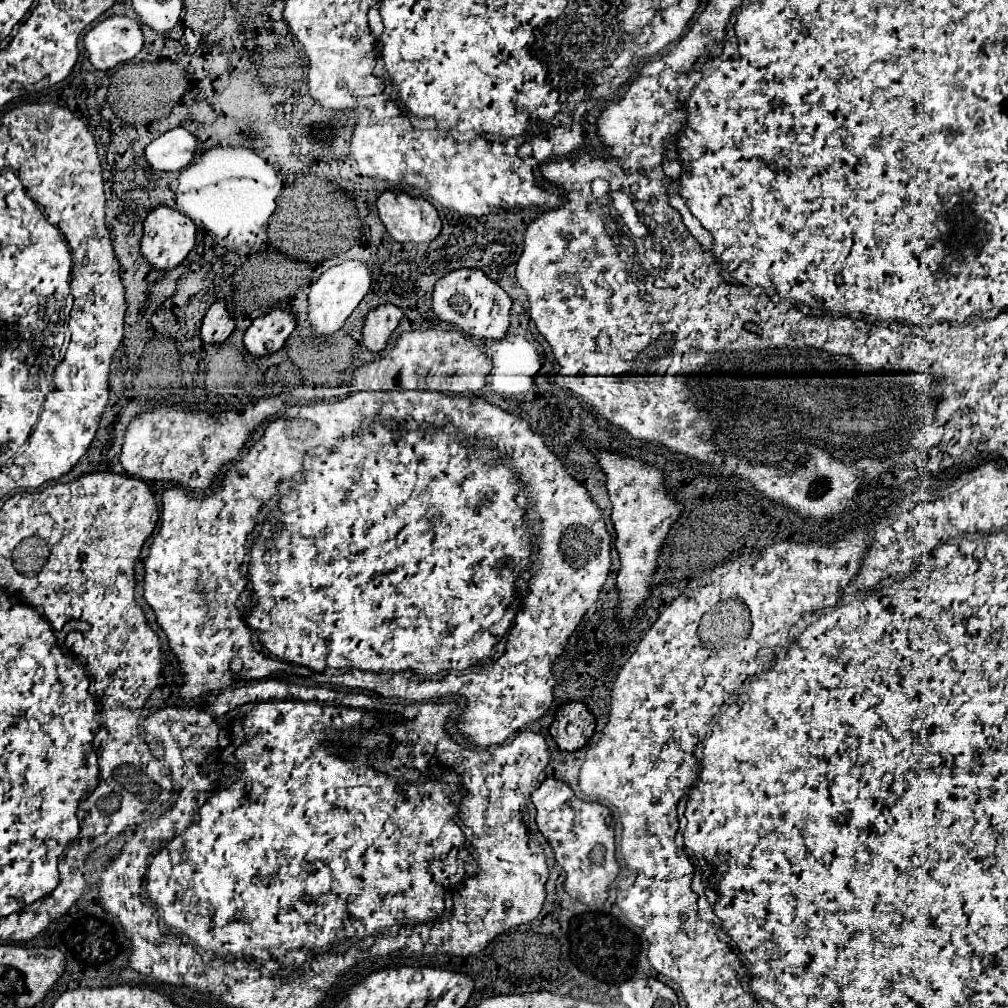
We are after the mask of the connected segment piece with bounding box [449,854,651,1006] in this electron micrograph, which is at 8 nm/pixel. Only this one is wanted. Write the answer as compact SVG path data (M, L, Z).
M549 854L549 870L551 870L551 876L549 876L549 880L547 880L547 902L545 902L545 906L543 906L543 910L541 910L541 914L539 914L539 918L535 918L535 922L529 922L529 924L525 924L525 926L519 926L519 928L515 928L515 930L509 930L507 934L501 934L499 938L495 938L495 942L481 954L481 956L477 956L477 958L451 958L451 968L453 970L457 970L457 972L463 972L463 974L467 974L467 976L471 976L473 978L473 982L475 982L475 990L473 990L473 994L471 994L471 1004L475 1006L475 1004L479 1004L481 1000L485 1000L485 998L489 998L489 996L497 996L497 994L533 994L533 992L543 992L543 990L547 990L547 992L553 992L553 994L563 994L563 996L575 996L575 998L583 998L583 1000L589 1000L589 1002L593 1002L591 998L589 998L589 994L591 992L595 992L597 988L597 982L601 982L603 984L603 992L605 990L613 990L613 986L605 986L605 984L619 984L619 982L623 982L623 980L627 980L627 978L633 978L635 974L637 974L637 978L647 978L649 974L651 974L651 964L649 964L649 960L647 960L647 940L645 940L645 936L643 936L643 930L639 928L639 926L635 926L635 924L629 924L627 922L627 926L625 924L621 924L615 916L611 916L611 914L605 914L605 912L597 912L597 910L591 910L589 906L585 906L585 904L581 904L581 902L575 902L565 890L563 890L563 882L565 882L565 872L563 872L563 868L551 858L551 854Z

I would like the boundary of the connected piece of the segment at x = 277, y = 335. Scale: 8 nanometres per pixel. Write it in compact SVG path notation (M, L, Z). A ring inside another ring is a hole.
M273 310L267 316L253 320L243 336L245 350L253 358L263 358L279 352L295 328L295 316L287 310Z

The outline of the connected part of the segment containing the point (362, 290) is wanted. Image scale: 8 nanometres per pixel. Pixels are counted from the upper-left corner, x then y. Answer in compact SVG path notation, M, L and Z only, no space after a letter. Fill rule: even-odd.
M347 260L323 272L319 280L311 284L311 292L307 298L309 302L307 320L313 328L313 336L327 338L329 334L337 332L345 324L345 320L351 316L351 312L359 306L363 296L369 292L369 286L371 286L371 270L357 260Z

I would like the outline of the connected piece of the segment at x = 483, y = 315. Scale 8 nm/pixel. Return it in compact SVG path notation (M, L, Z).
M459 268L449 274L445 274L433 290L433 304L435 304L435 314L439 320L449 322L459 326L465 334L469 336L479 336L479 338L491 338L491 340L501 340L511 324L511 306L513 300L509 294L489 280L481 270L473 268Z

